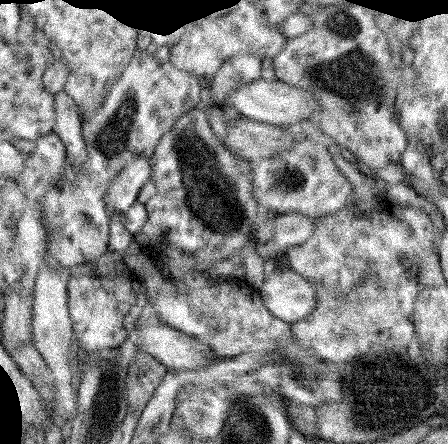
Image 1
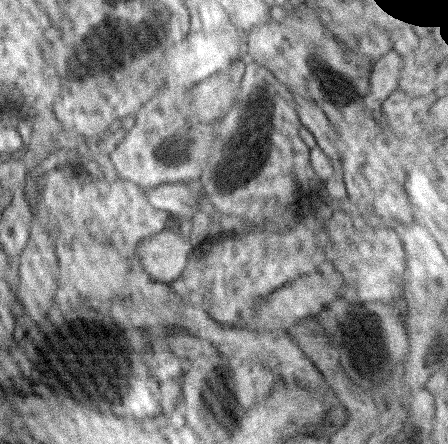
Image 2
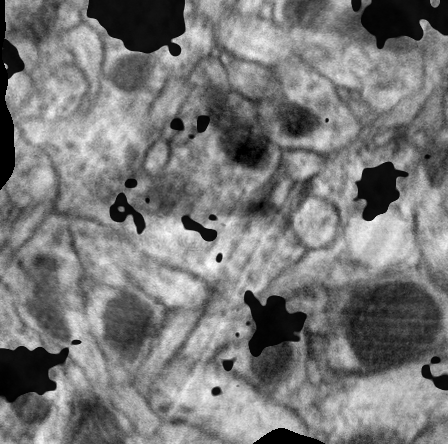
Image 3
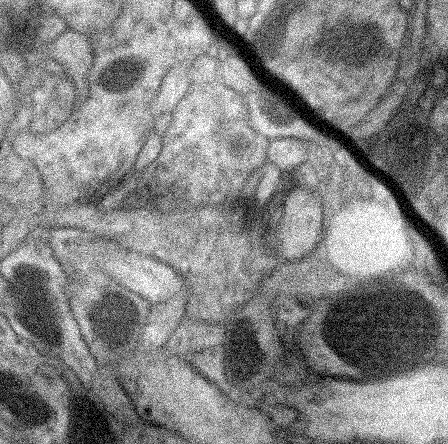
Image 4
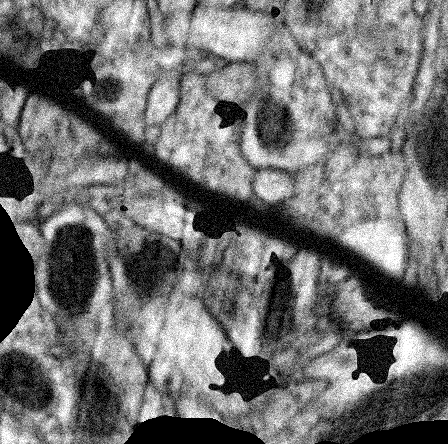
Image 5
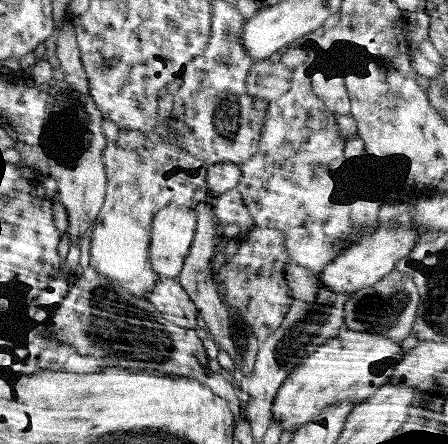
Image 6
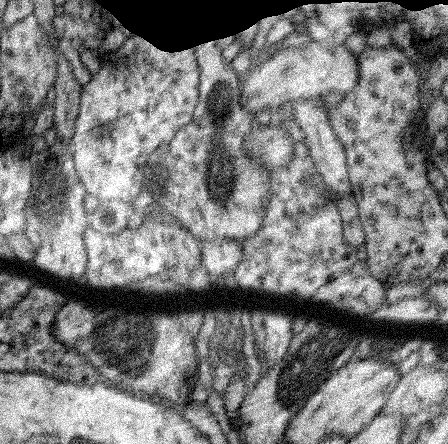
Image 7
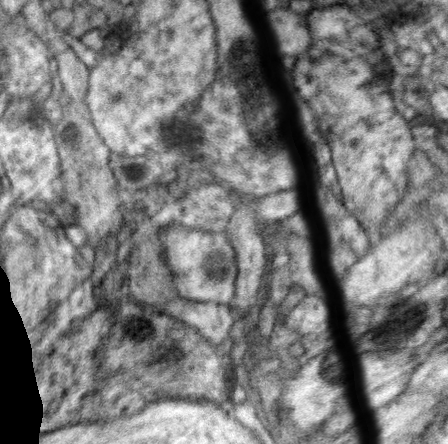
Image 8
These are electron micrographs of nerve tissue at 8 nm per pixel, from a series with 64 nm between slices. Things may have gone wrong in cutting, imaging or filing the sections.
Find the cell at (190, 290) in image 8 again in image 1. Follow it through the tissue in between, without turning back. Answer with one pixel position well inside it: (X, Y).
(286, 296)

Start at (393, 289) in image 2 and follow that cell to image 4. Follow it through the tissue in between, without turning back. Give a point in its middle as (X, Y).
(70, 245)

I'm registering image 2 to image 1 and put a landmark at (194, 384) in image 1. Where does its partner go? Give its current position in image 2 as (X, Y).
(258, 352)

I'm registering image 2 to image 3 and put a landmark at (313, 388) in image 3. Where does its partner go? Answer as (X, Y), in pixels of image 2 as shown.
(181, 430)

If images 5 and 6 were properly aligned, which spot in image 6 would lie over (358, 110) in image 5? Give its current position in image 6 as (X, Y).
(146, 106)

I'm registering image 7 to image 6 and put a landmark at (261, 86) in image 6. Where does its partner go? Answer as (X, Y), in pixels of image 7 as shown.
(254, 155)

